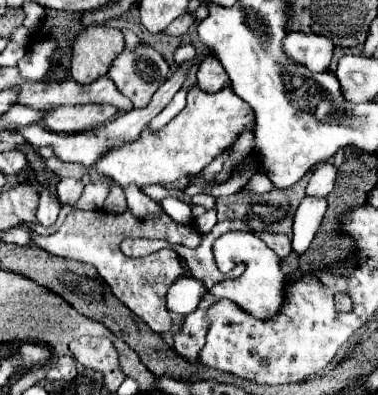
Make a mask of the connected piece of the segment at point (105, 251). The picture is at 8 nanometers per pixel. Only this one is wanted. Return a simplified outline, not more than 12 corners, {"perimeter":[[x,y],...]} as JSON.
{"perimeter":[[73,211],[45,251],[95,265],[115,297],[155,333],[173,329],[175,253],[127,257],[127,237],[199,245],[169,215]]}

